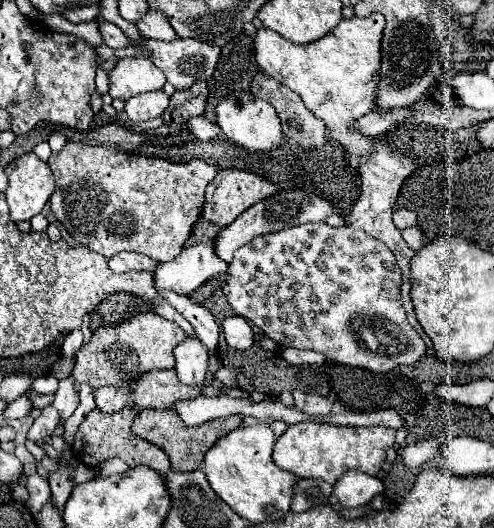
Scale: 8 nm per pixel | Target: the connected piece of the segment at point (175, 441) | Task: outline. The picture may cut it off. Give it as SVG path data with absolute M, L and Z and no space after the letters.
M146 408L140 410L140 414L136 416L134 424L132 424L134 432L138 436L142 436L144 440L156 444L158 448L162 448L172 464L174 472L192 472L198 470L204 462L206 452L220 440L224 438L228 432L236 430L242 426L242 416L240 414L232 414L226 418L216 418L208 424L200 424L200 426L186 426L182 422L182 418L176 414L174 408Z

